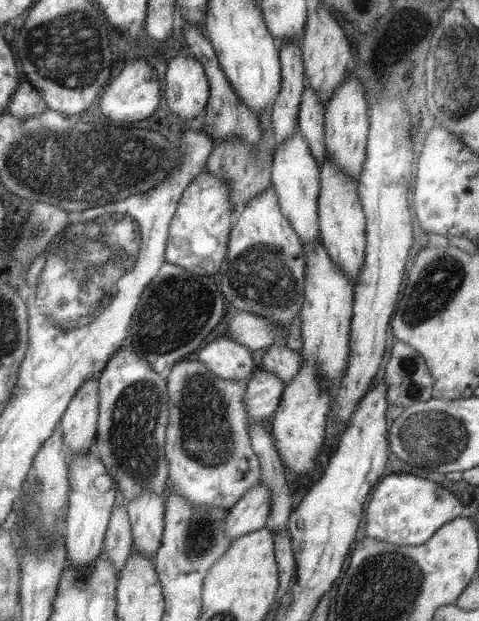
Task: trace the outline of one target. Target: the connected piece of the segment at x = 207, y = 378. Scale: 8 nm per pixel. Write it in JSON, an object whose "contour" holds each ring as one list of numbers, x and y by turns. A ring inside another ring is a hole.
{"contour":[[198,358,194,360,180,360,176,366,172,366,165,375,167,379,167,393,170,399,171,405,169,408,169,422,166,432,166,446,165,456,169,463,169,479,173,482,172,486,176,488,176,492,180,496,186,497,186,500,192,505,208,505,209,508,212,505,224,507,230,510,232,506,236,505,236,502,240,500,256,484,260,484,262,481,261,465,256,455,256,452,252,450,251,439,249,436,249,427,251,425,250,418,247,414,247,406,245,405,245,394,247,393,247,382,250,377,244,377,243,379,225,379,220,378,217,374,211,372,208,365,200,362]]}

